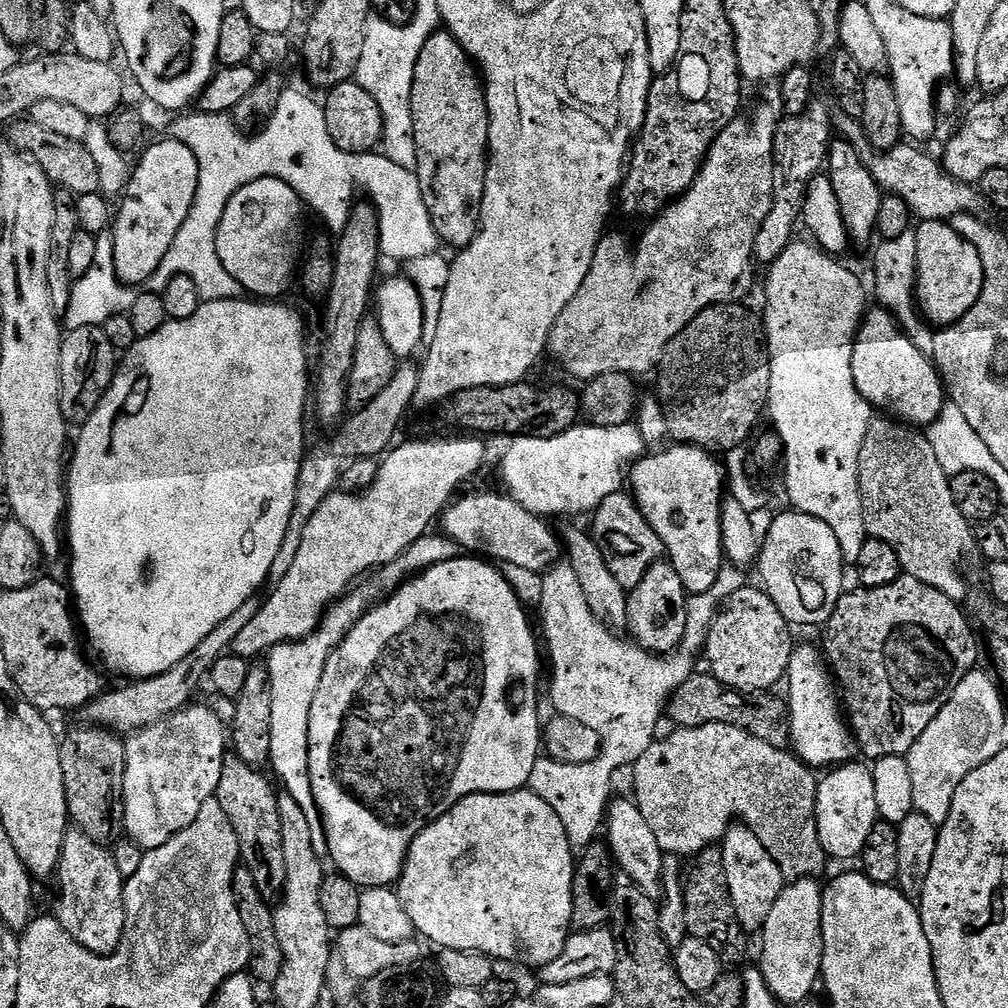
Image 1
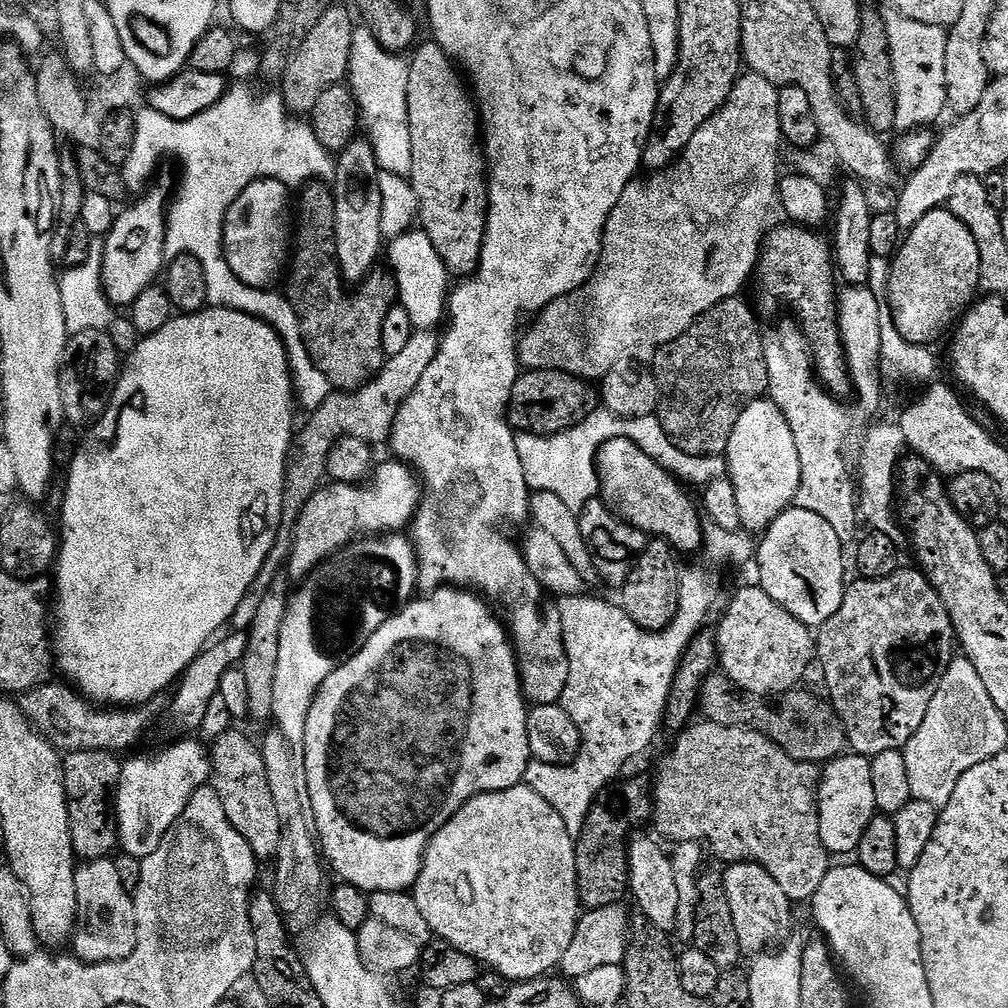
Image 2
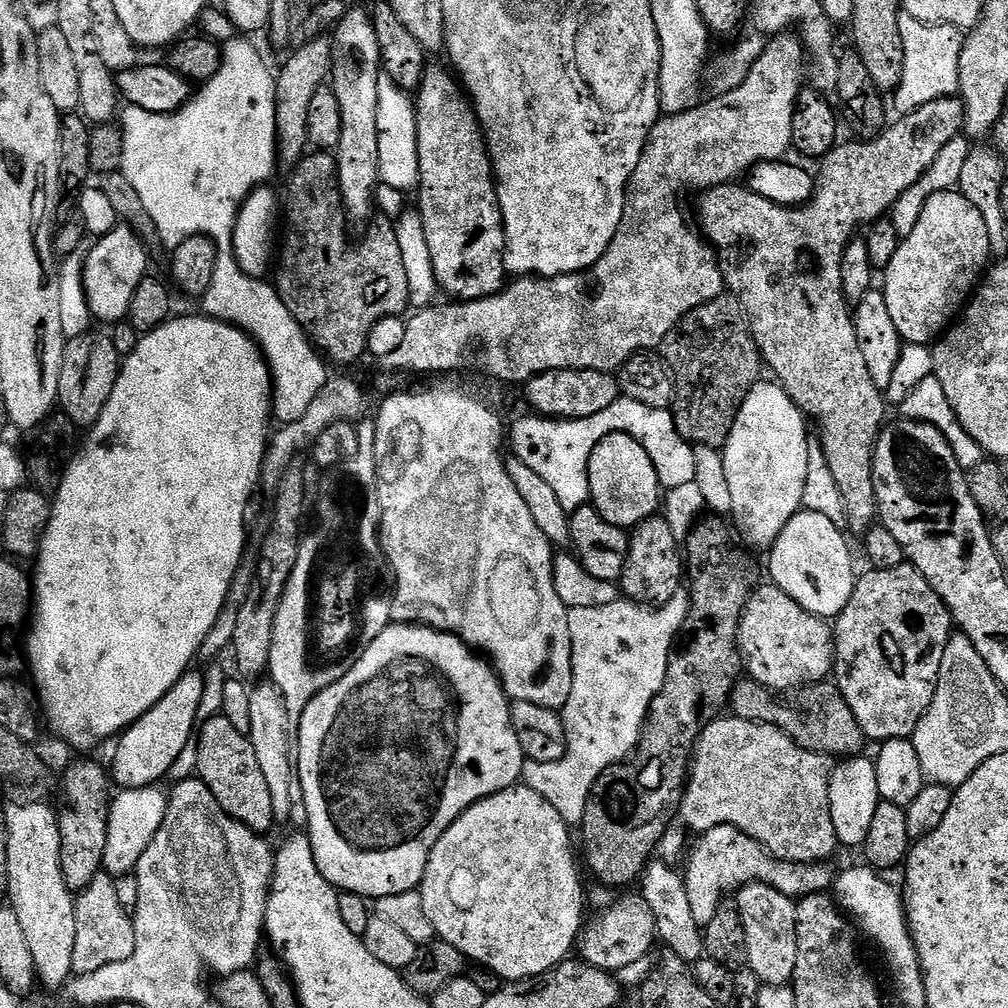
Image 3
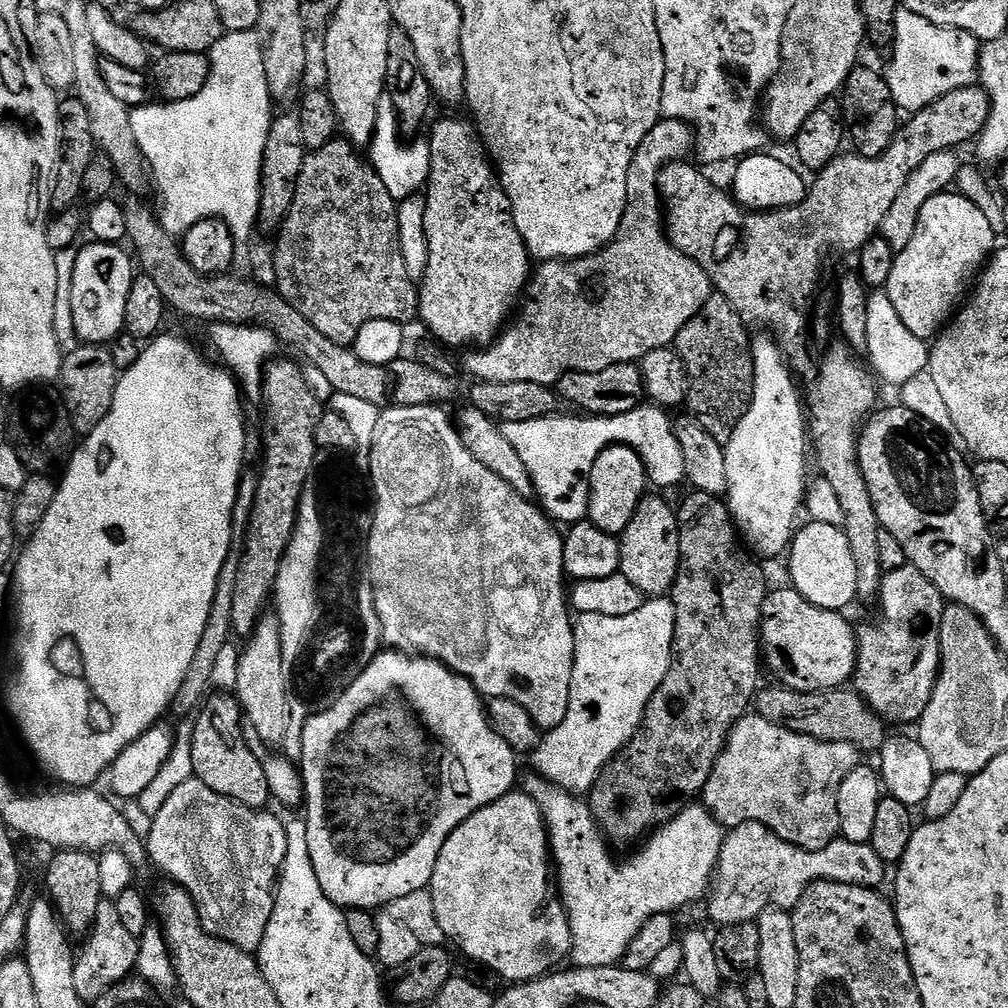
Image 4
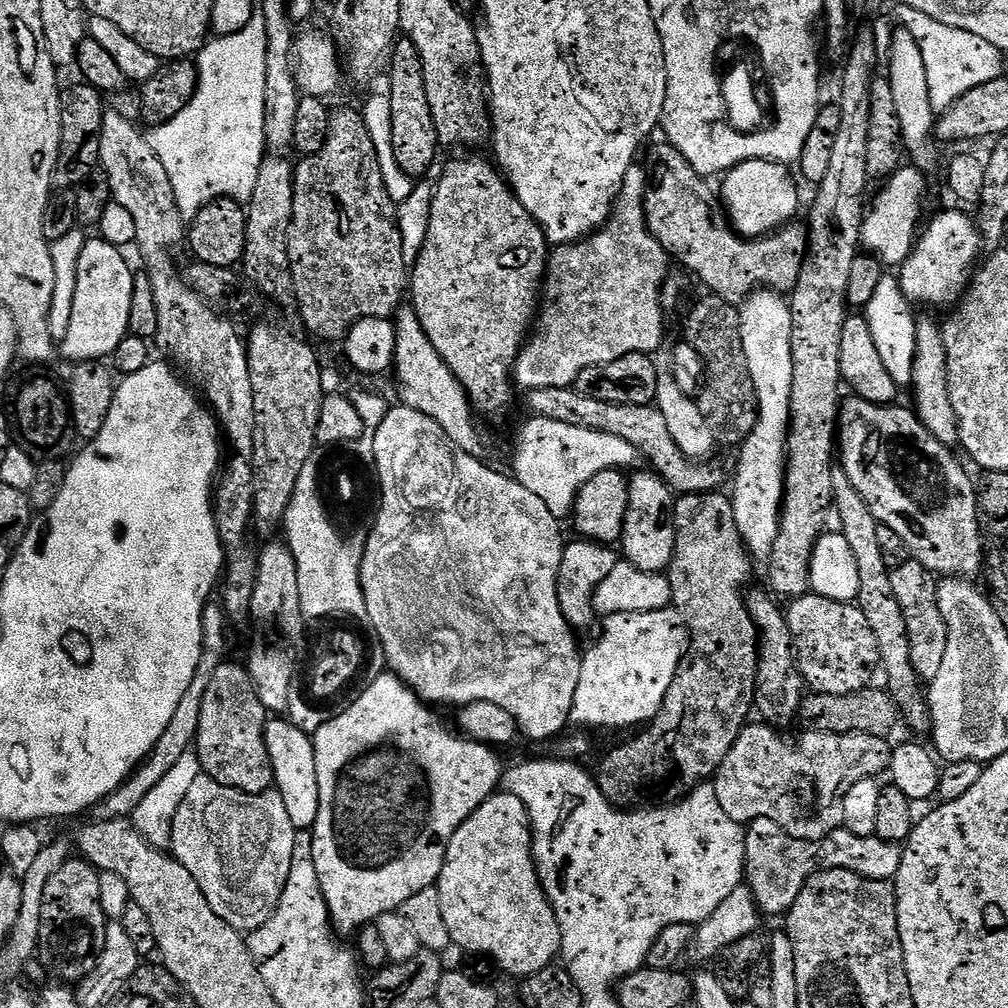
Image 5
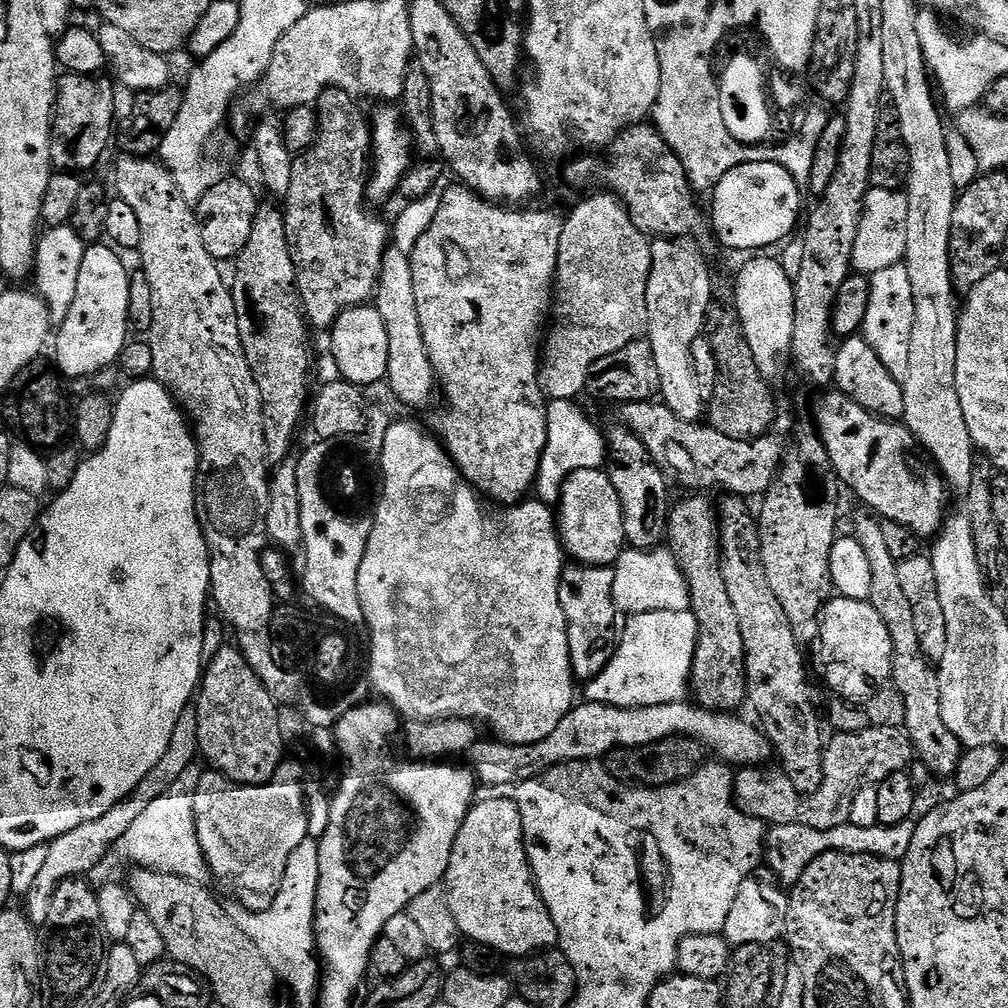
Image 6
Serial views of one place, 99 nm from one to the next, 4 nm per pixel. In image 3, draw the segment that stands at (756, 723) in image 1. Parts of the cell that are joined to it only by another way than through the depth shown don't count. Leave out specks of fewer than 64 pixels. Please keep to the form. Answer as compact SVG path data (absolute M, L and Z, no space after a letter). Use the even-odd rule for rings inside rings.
M741 678L732 691L730 712L740 720L772 724L800 748L823 752L829 758L859 757L865 751L862 726L858 726L854 710L850 710L846 698L842 698L839 688L832 682L805 684L802 688L775 693L756 680Z

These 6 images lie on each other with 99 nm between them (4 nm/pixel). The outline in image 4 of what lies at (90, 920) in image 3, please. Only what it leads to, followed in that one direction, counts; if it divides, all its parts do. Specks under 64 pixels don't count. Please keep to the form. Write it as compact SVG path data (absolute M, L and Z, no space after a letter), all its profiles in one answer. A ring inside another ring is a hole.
M101 903L96 920L92 923L92 930L83 944L84 949L81 952L79 949L74 966L74 990L78 990L78 998L81 1002L102 998L102 994L106 994L110 986L133 975L140 953L140 942L137 936L130 934L130 930L126 930L126 926L122 926L115 903Z

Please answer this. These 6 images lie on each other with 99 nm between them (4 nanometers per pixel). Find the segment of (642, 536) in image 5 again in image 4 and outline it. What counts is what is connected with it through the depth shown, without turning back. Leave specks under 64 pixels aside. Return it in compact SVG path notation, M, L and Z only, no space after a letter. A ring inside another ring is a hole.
M645 495L630 526L620 533L619 575L630 578L648 598L664 598L671 593L680 565L680 517L660 496Z

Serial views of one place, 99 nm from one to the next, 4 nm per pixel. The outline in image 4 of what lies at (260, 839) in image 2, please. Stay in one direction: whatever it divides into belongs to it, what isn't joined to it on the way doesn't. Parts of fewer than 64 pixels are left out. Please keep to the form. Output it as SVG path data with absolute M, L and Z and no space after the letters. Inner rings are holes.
M224 690L217 691L214 695L217 696L212 694L207 697L198 712L200 720L195 721L196 729L192 739L195 779L206 782L210 790L218 794L234 798L251 808L263 809L267 805L264 803L270 800L265 761L252 753L252 748L244 737L245 725L242 723L240 701Z

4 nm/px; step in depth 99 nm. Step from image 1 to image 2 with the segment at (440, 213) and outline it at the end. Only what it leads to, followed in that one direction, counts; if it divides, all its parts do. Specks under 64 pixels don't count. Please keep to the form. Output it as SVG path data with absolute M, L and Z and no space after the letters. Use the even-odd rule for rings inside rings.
M435 42L427 43L424 45L421 43L411 53L412 61L409 59L406 64L408 129L413 152L410 183L419 204L419 223L424 233L429 236L430 242L434 244L434 249L441 256L449 273L468 274L480 263L480 251L484 245L484 221L488 210L486 157L482 151L482 121L469 89L465 85L465 89L460 85L462 76L457 65L445 54L442 46Z

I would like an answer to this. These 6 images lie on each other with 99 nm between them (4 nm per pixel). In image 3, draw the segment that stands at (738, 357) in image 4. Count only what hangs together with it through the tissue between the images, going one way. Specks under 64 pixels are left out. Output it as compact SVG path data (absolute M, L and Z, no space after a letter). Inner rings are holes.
M721 294L718 298L698 306L680 323L680 327L675 328L664 339L658 352L676 382L676 399L672 401L670 411L678 434L693 446L698 444L705 444L711 448L723 446L738 418L742 402L746 402L746 394L750 394L752 387L762 380L760 351L752 337L752 329L748 326L744 307L731 294Z

